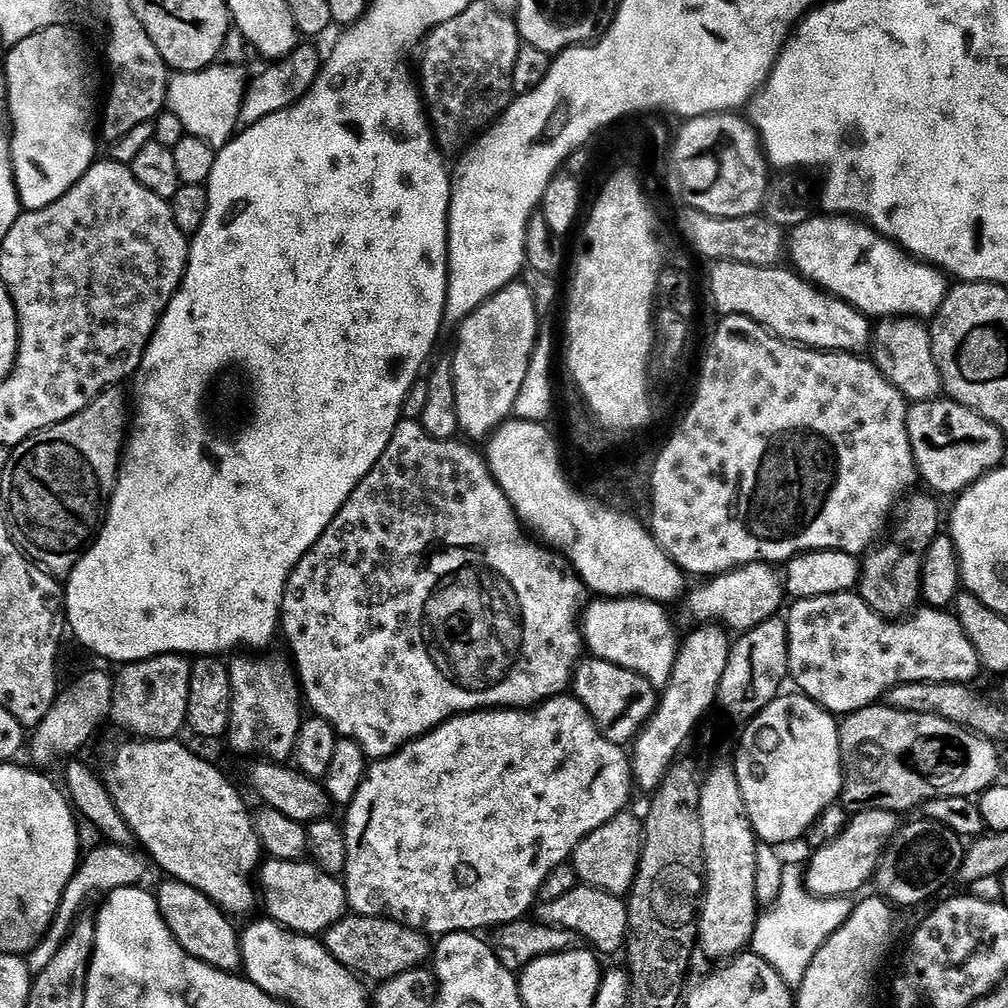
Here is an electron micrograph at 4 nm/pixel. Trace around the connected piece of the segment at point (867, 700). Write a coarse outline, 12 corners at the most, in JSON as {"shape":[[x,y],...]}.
{"shape":[[855,591],[787,609],[791,683],[843,718],[872,699]]}

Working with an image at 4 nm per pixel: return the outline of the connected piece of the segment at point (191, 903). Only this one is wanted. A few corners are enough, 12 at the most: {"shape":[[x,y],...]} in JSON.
{"shape":[[171,878],[154,895],[186,954],[239,973],[229,913]]}

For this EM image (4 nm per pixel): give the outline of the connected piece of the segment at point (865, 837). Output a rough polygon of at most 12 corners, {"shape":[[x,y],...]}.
{"shape":[[855,813],[806,864],[807,889],[852,898],[876,874],[897,813]]}

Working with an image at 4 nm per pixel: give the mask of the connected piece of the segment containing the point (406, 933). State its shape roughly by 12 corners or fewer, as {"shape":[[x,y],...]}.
{"shape":[[345,915],[322,943],[373,982],[421,967],[423,933],[373,916]]}

